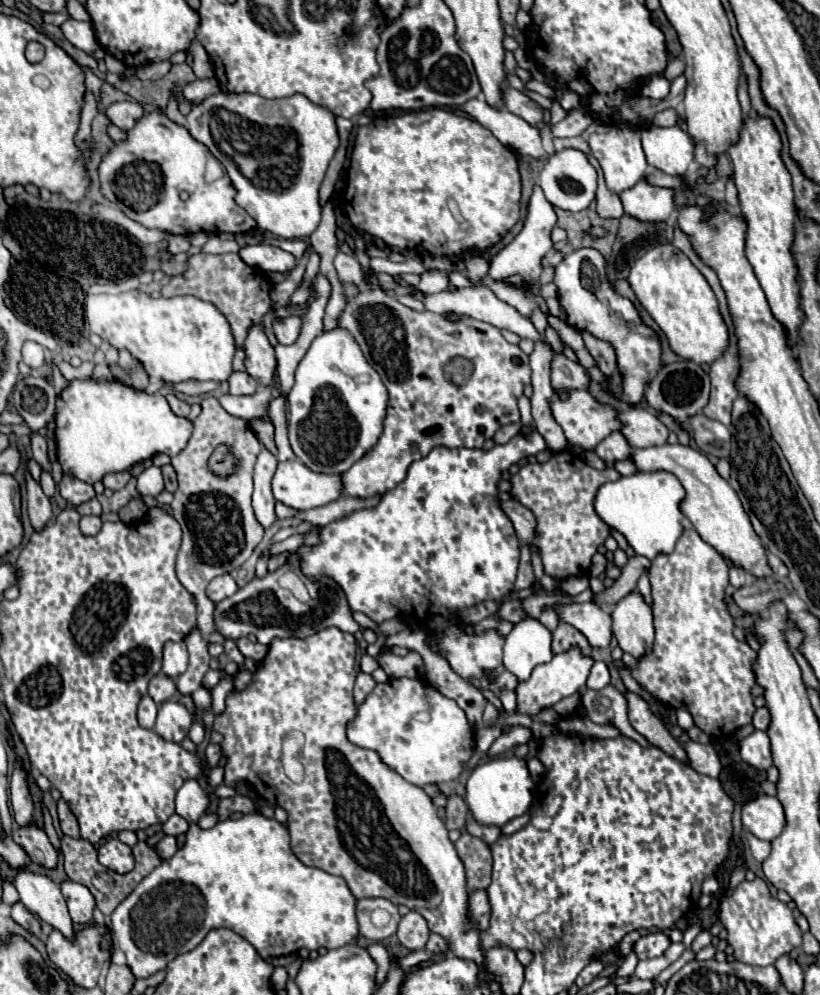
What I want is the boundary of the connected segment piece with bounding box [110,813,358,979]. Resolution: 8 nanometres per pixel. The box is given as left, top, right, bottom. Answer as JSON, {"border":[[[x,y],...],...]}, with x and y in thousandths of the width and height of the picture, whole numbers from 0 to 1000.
{"border":[[[302,817],[293,823],[276,823],[276,825],[268,825],[263,827],[259,833],[244,833],[239,827],[232,829],[229,837],[227,837],[227,849],[222,853],[215,855],[212,861],[202,863],[195,867],[195,871],[190,871],[180,881],[176,881],[166,893],[139,914],[134,926],[137,926],[137,940],[141,942],[146,954],[154,958],[154,966],[156,966],[156,972],[161,974],[161,978],[171,984],[176,982],[183,982],[188,980],[190,976],[200,974],[210,964],[215,964],[220,958],[229,958],[234,956],[251,940],[254,936],[259,934],[268,934],[268,932],[276,932],[276,934],[283,934],[285,938],[295,940],[298,944],[302,944],[310,954],[317,958],[317,962],[341,962],[341,960],[354,960],[354,958],[361,958],[363,954],[373,952],[373,954],[390,954],[390,952],[398,952],[398,954],[410,954],[410,952],[417,952],[427,946],[432,946],[432,942],[437,940],[437,928],[434,928],[434,902],[427,897],[424,889],[420,887],[420,883],[410,881],[410,879],[402,879],[398,875],[390,875],[385,871],[376,871],[371,867],[366,867],[361,863],[361,859],[356,857],[354,853],[354,841],[351,841],[351,833],[346,829],[341,829],[337,823],[324,823],[322,819],[317,817]]]}

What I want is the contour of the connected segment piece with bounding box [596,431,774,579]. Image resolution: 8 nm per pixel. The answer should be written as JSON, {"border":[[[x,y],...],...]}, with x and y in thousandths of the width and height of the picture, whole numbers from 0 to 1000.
{"border":[[[749,433],[741,437],[737,443],[729,445],[727,457],[739,463],[741,467],[749,467],[751,463],[773,463],[778,473],[817,473],[824,477],[824,481],[832,485],[837,491],[837,502],[832,504],[832,514],[846,528],[846,532],[854,536],[854,540],[868,548],[883,562],[893,562],[898,570],[912,574],[922,582],[934,582],[941,580],[944,574],[937,566],[937,554],[932,546],[927,546],[927,538],[922,538],[917,524],[912,522],[912,516],[907,514],[898,493],[890,489],[885,481],[880,481],[873,473],[873,469],[863,463],[861,457],[844,449],[834,447],[807,447],[807,449],[790,449],[790,451],[778,451],[771,449],[759,433]]]}

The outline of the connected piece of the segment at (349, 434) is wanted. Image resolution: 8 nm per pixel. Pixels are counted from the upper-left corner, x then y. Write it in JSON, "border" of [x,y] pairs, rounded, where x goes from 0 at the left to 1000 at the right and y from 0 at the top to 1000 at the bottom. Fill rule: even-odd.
{"border":[[[417,329],[388,337],[376,355],[361,371],[361,385],[351,397],[351,439],[359,457],[380,473],[398,477],[417,477],[424,473],[449,451],[454,451],[466,437],[466,423],[473,409],[473,393],[461,375],[444,361],[432,339]]]}

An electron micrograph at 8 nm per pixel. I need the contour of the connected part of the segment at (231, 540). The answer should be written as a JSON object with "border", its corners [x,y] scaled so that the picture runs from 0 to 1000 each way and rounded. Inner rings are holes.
{"border":[[[251,399],[244,407],[246,415],[237,423],[237,435],[227,451],[210,459],[210,469],[217,477],[217,491],[212,493],[207,510],[210,520],[222,530],[222,546],[215,558],[215,578],[220,586],[239,600],[244,636],[256,638],[261,636],[261,606],[251,600],[251,588],[263,578],[278,574],[278,568],[266,566],[298,566],[322,538],[322,530],[312,526],[312,518],[307,514],[307,473],[320,447],[312,435],[305,431],[305,425],[276,415],[266,401]],[[268,445],[280,447],[293,461],[288,475],[276,481],[259,477],[251,469],[254,457]],[[222,560],[232,560],[229,566],[222,566]]]}

